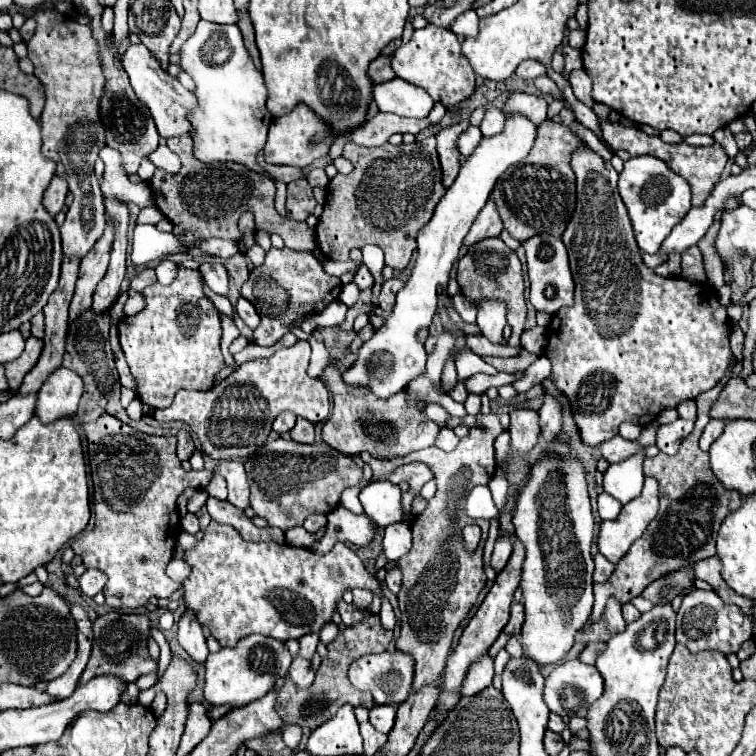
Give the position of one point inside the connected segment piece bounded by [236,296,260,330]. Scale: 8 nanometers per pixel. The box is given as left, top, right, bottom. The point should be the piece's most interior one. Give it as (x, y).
(246, 311)

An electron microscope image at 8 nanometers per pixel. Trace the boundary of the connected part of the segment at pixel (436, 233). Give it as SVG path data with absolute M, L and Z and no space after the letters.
M508 114L504 130L496 136L482 138L476 150L464 160L460 166L460 172L456 176L456 182L446 190L446 194L440 198L438 206L434 208L434 214L424 228L418 232L418 256L412 268L412 276L406 282L406 286L396 294L396 306L386 320L384 328L376 330L374 336L364 342L360 348L360 364L368 364L366 376L352 376L352 372L344 374L344 382L354 384L362 382L366 384L376 396L390 398L392 394L400 392L408 386L408 380L414 380L424 372L426 364L426 350L416 340L416 332L422 326L430 326L432 316L436 312L438 304L438 284L450 278L450 268L458 258L460 246L464 236L468 234L474 218L484 208L488 196L492 194L492 188L496 180L516 162L524 160L528 152L532 150L532 144L536 140L536 124L530 122L522 114Z

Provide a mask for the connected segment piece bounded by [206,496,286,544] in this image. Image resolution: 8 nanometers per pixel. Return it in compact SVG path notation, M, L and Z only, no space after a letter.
M208 498L206 508L212 516L214 522L218 524L230 524L234 526L244 540L248 542L260 542L260 540L274 540L274 542L286 542L284 540L284 532L280 528L258 528L252 524L252 520L236 506L232 506L228 500L216 500L216 498Z

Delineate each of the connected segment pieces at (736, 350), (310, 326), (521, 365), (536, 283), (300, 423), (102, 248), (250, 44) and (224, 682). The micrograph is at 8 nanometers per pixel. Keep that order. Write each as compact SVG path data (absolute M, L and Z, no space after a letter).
M734 326L730 336L730 347L732 353L735 355L737 362L742 362L743 358L743 342L744 332L739 326Z
M334 300L334 302L330 302L322 312L308 316L308 318L302 322L302 332L312 334L312 332L318 330L318 328L338 326L338 324L344 322L346 310L348 310L348 306L346 306L342 300Z
M522 350L518 356L512 358L484 358L484 362L488 362L490 366L494 366L498 372L508 372L508 374L516 374L526 370L540 354L530 354L526 350Z
M542 234L532 236L528 242L522 244L526 248L526 262L528 262L528 274L530 274L530 304L538 312L556 314L564 306L574 304L574 282L568 266L568 252L560 238Z
M296 418L296 426L290 430L290 438L294 442L314 444L314 426L304 418Z
M106 222L106 230L100 236L100 240L92 246L88 256L80 262L80 274L76 280L76 292L70 304L70 322L80 316L80 312L88 310L92 306L92 292L98 284L100 278L104 278L106 268L108 268L108 256L110 256L110 246L112 246L112 226Z
M242 14L242 16L240 16L240 20L238 20L238 26L240 26L240 30L242 30L242 36L244 36L246 48L248 48L250 56L252 56L254 64L256 64L256 66L260 66L260 54L258 54L258 48L256 48L256 42L254 42L254 28L252 28L250 18Z
M260 634L246 636L238 642L236 648L222 648L216 654L210 654L206 660L206 684L204 684L204 696L210 704L234 704L236 708L250 704L274 686L276 678L286 676L290 668L292 656L288 652L286 642L266 638Z

